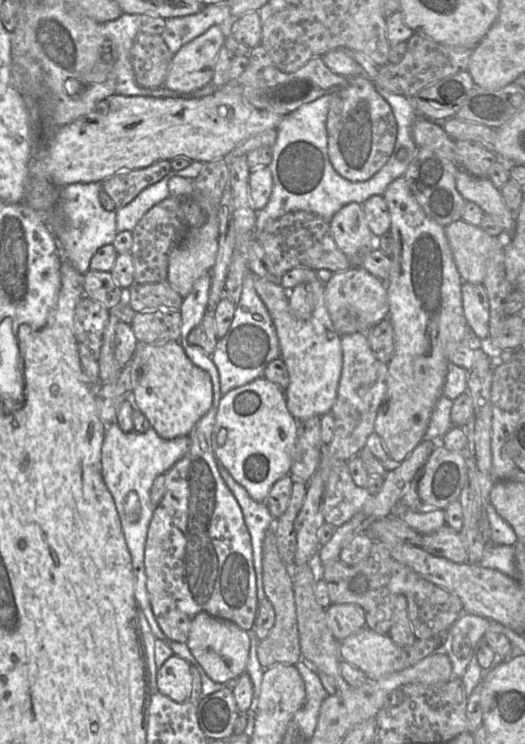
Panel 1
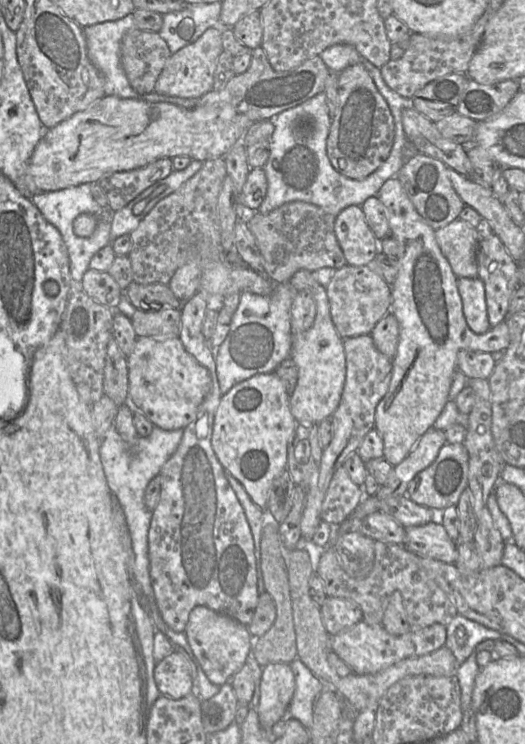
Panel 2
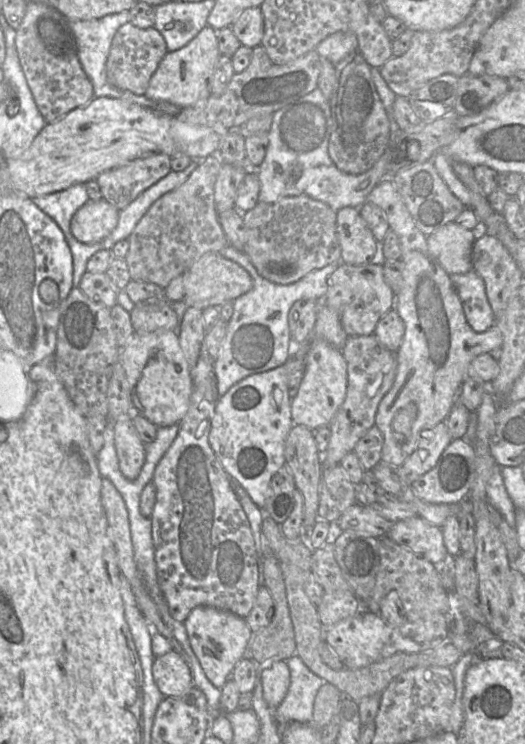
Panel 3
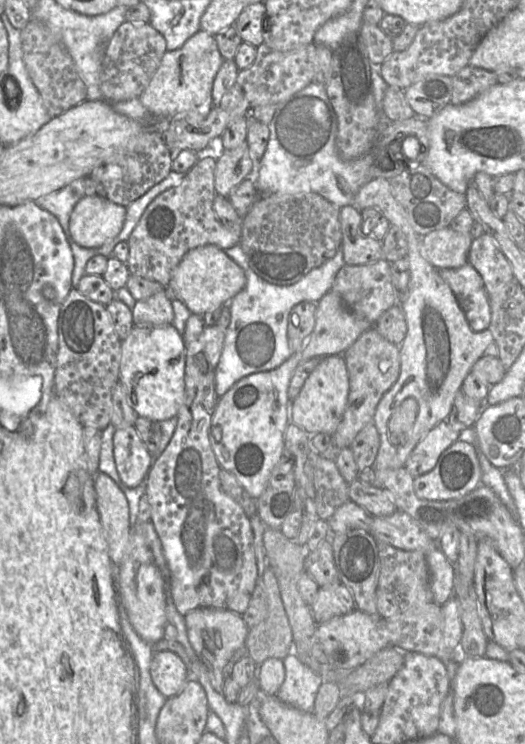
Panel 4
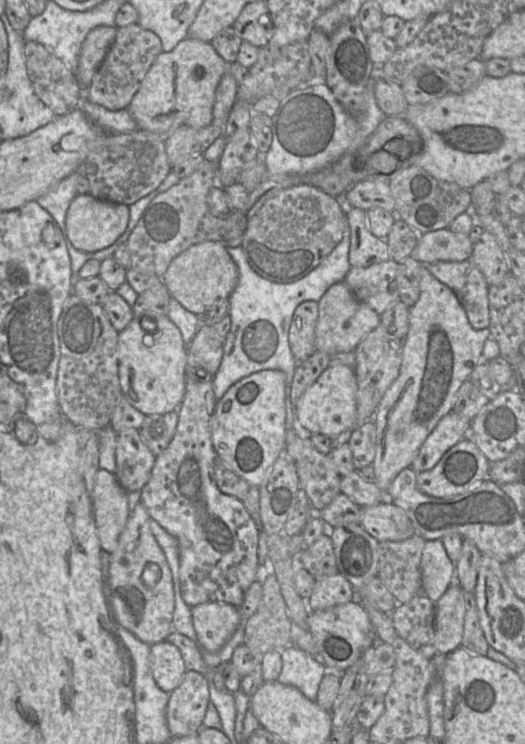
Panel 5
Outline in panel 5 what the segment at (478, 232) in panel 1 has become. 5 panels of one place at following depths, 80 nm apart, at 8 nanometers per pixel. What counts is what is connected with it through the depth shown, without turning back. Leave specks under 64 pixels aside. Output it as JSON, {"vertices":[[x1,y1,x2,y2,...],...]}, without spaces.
{"vertices":[[440,229,419,235,411,256,424,265,437,261,459,262,471,257,473,245,468,234]]}

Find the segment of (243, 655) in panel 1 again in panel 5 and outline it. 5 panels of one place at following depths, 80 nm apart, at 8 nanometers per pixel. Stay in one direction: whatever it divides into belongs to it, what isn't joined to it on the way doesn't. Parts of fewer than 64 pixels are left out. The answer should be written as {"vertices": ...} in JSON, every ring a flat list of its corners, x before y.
{"vertices":[[206,602,191,607,193,627,199,646,208,652,219,651,242,622,238,607,225,602]]}

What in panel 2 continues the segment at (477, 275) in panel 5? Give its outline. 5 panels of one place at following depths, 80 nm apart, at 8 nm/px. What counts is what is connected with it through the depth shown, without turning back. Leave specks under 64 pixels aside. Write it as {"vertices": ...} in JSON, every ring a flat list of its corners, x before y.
{"vertices":[[458,278,458,292,462,300,465,319,476,334,484,334,491,327,487,315,485,287,479,278]]}

